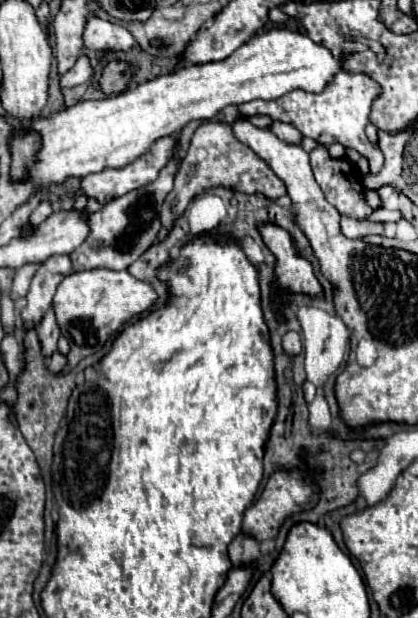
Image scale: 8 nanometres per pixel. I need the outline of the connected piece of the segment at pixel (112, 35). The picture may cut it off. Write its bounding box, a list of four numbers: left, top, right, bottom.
[82,16,136,50]

